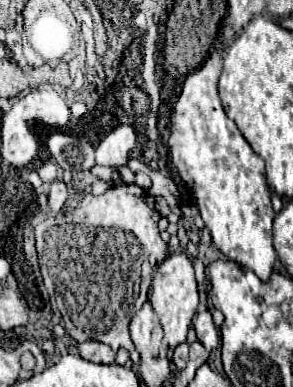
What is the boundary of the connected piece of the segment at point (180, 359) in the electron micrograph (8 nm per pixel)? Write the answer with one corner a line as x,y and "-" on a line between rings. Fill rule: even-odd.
179,344
173,352
173,364
183,370
183,366
187,366
187,356
189,356
189,344

